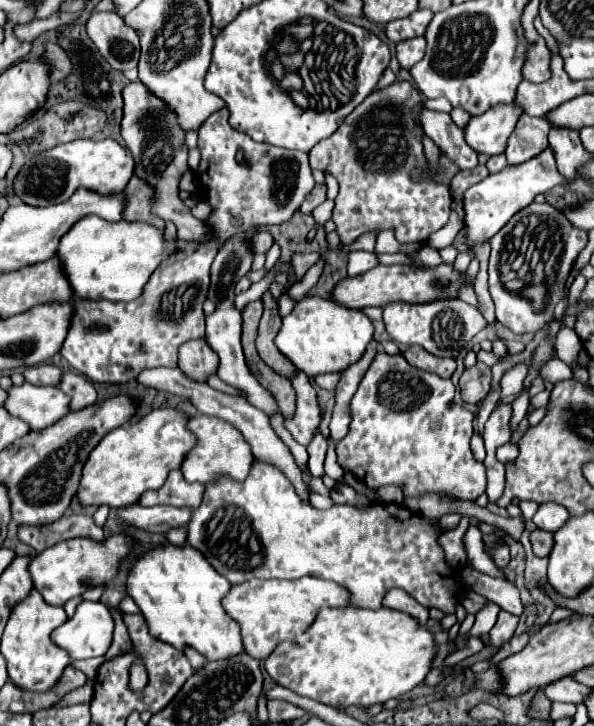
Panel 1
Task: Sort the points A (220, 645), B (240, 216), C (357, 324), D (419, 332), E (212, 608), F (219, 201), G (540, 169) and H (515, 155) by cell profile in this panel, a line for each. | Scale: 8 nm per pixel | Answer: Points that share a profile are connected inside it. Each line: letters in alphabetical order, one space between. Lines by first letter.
A E
B F
C
D
G
H

